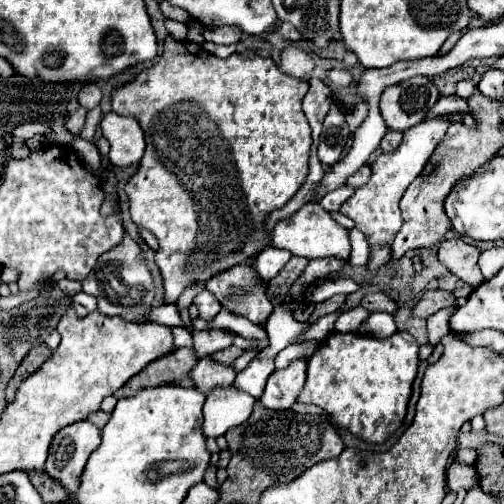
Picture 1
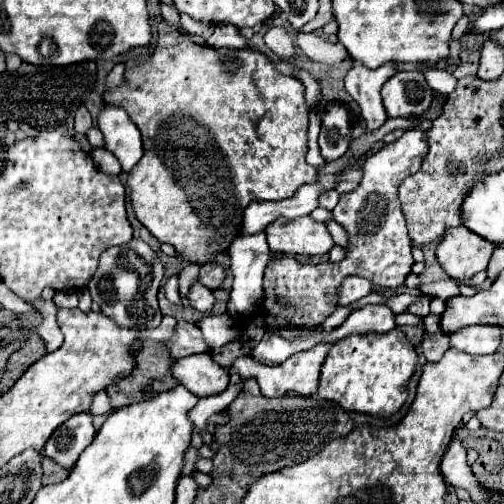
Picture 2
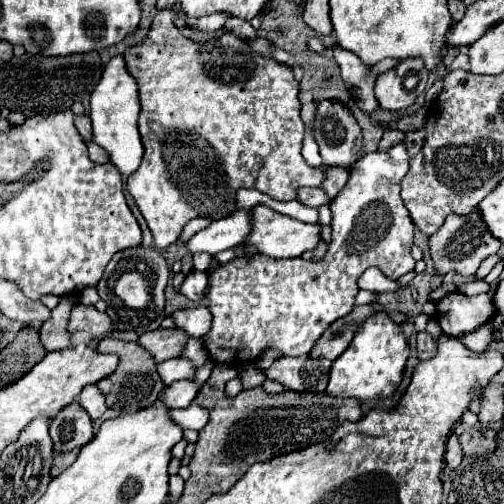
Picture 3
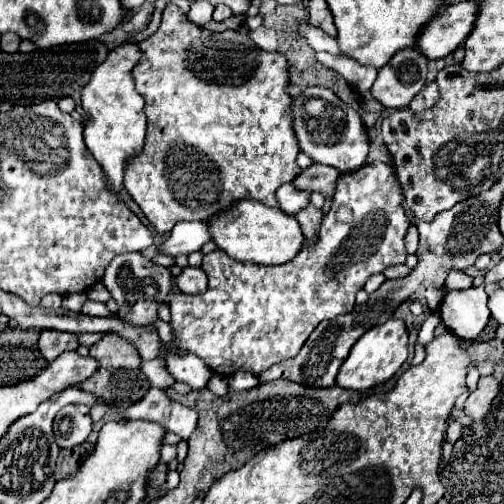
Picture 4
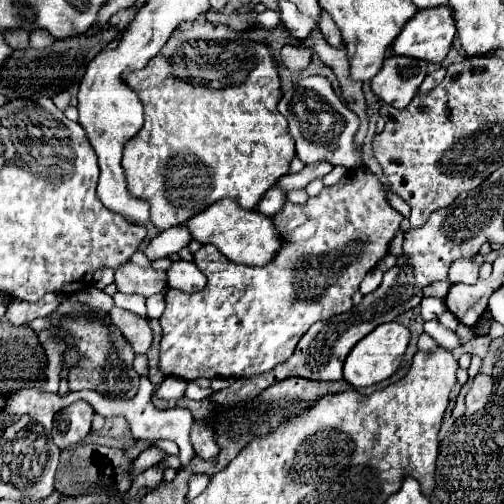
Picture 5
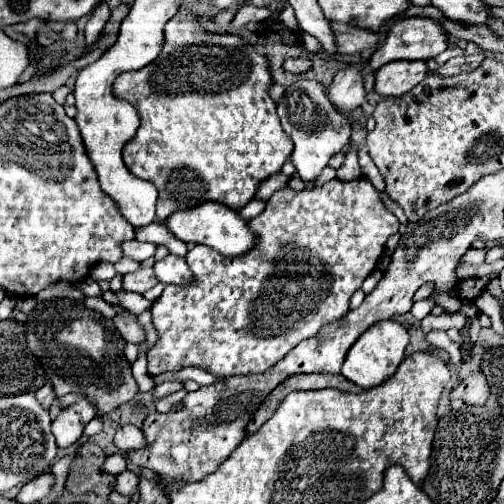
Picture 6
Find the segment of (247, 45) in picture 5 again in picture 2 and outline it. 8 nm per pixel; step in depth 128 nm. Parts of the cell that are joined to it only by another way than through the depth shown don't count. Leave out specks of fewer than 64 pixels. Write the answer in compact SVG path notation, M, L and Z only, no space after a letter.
M164 20L158 24L158 42L156 42L156 48L152 50L152 54L140 56L140 58L134 58L134 60L128 60L126 62L124 76L126 76L126 84L122 88L118 88L118 90L106 92L104 94L104 100L112 102L112 104L118 104L118 106L124 106L124 110L128 112L128 116L132 118L132 122L142 132L144 156L142 156L142 160L136 164L136 168L128 176L128 188L130 188L132 208L136 212L136 218L150 230L150 234L154 238L158 238L160 242L172 244L178 250L178 254L182 254L190 262L198 262L198 264L210 262L210 260L214 260L216 254L226 252L224 250L224 244L220 248L210 250L210 248L204 248L204 242L202 240L212 238L212 240L218 242L218 240L224 240L226 236L232 236L232 232L236 232L236 224L240 224L240 212L244 212L244 204L250 204L252 200L276 200L278 202L278 200L284 200L288 196L294 196L294 192L302 184L314 184L322 174L334 174L344 169L357 157L371 150L376 142L382 140L392 130L396 130L396 128L408 130L408 128L416 128L418 126L418 122L416 120L410 120L410 118L388 118L388 122L385 122L376 132L354 139L350 143L349 149L344 156L333 162L324 164L322 168L314 168L314 166L306 164L306 160L304 160L304 156L306 156L306 140L308 140L308 130L306 130L308 128L308 106L306 106L306 100L304 100L304 84L298 78L278 74L274 70L272 62L264 54L260 54L258 50L250 50L250 48L230 50L230 48L210 48L210 46L194 44L192 40L188 40L186 36L182 36L174 26L168 26Z

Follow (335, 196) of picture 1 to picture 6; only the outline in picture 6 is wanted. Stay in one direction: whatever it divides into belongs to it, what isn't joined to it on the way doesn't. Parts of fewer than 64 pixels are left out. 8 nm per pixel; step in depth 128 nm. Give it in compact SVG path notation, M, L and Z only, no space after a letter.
M250 200L244 208L238 210L238 214L240 214L244 220L252 220L252 218L256 218L256 216L264 210L264 204L266 204L266 202L262 202L262 200Z

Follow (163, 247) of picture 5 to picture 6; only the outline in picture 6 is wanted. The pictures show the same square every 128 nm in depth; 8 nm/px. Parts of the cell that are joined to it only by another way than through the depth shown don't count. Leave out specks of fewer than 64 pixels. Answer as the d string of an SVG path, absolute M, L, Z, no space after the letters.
M126 240L126 242L122 242L122 252L124 252L124 256L128 256L132 260L142 262L142 260L154 256L156 246L154 244L144 244L144 242L138 242L138 240Z

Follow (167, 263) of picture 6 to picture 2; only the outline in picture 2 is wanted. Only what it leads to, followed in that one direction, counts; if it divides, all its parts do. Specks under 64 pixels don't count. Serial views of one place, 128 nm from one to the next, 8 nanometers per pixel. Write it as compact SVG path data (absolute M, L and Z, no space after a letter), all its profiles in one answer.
M194 282L194 284L190 286L188 300L190 300L190 306L194 306L198 312L204 312L204 314L210 312L212 306L214 306L214 296L212 296L212 292L210 292L206 286L202 286L200 282Z

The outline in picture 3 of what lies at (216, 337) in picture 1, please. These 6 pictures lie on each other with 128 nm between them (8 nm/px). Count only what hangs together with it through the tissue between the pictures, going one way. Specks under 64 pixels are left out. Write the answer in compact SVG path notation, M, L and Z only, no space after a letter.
M170 328L170 330L150 330L138 336L138 344L144 346L156 362L164 362L170 358L176 358L186 342L186 332L180 328Z

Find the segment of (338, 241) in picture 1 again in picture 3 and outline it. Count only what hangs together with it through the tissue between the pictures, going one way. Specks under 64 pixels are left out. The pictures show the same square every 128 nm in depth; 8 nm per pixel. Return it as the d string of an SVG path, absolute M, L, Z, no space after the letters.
M258 204L252 208L252 228L250 234L246 236L244 242L238 244L238 248L244 246L252 246L256 252L270 256L270 258L298 258L302 256L306 250L314 250L320 238L320 224L306 224L300 220L294 220L290 216L278 214L274 210L270 210L264 204Z

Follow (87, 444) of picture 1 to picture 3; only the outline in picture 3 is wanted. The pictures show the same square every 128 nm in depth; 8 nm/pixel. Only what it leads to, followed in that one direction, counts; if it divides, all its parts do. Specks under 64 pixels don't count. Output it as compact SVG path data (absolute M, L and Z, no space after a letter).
M72 402L54 416L50 424L50 436L56 452L80 448L94 438L92 420L78 402Z

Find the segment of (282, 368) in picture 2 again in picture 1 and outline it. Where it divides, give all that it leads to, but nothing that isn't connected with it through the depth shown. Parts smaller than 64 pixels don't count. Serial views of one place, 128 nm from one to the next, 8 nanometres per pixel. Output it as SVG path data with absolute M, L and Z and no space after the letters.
M296 358L290 362L288 368L274 370L268 376L260 402L272 410L290 408L306 384L306 370L308 370L308 358Z

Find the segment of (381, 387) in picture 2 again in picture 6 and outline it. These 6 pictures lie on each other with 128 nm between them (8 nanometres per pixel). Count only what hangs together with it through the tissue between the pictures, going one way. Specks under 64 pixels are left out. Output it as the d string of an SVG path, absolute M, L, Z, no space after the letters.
M384 320L384 322L376 322L374 326L370 326L354 344L352 348L348 350L346 354L346 360L342 364L342 374L354 382L356 386L360 388L372 388L372 386L378 386L382 384L388 376L392 376L392 372L396 372L398 364L402 362L404 358L404 350L410 342L410 334L408 330L394 322L394 320Z

